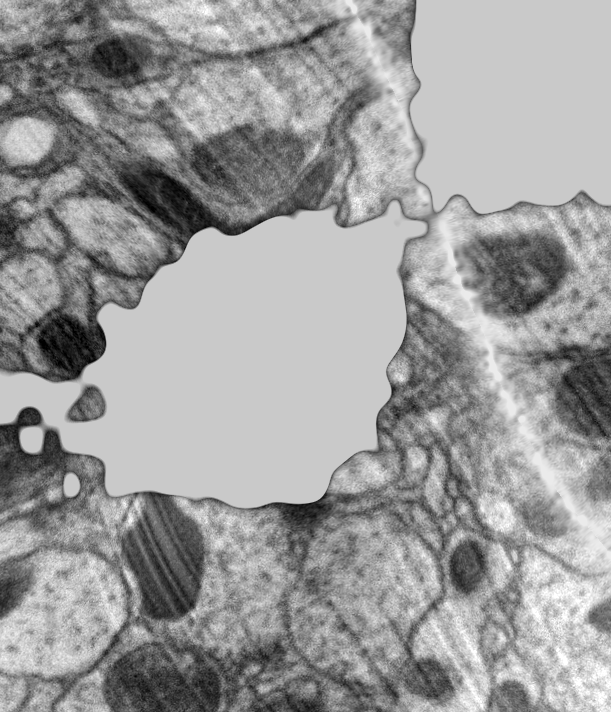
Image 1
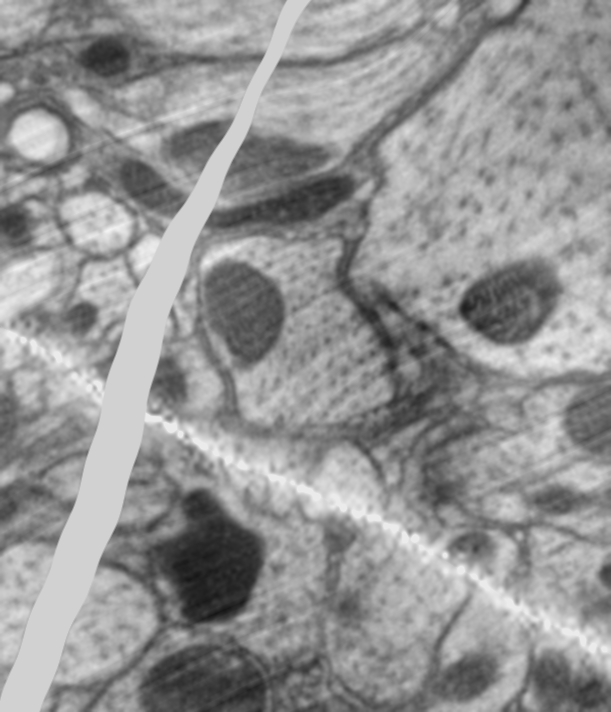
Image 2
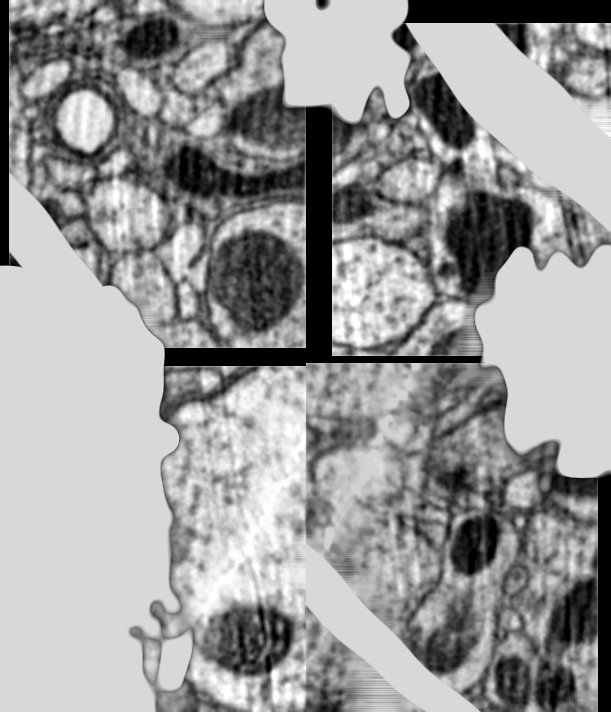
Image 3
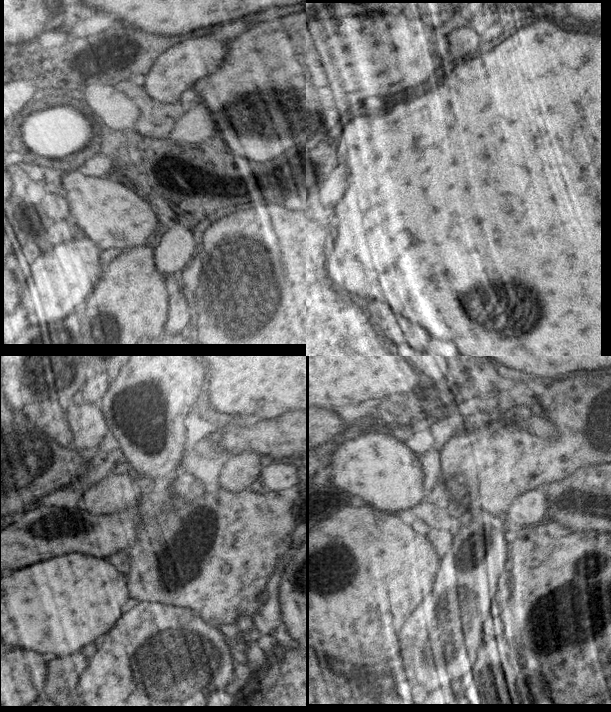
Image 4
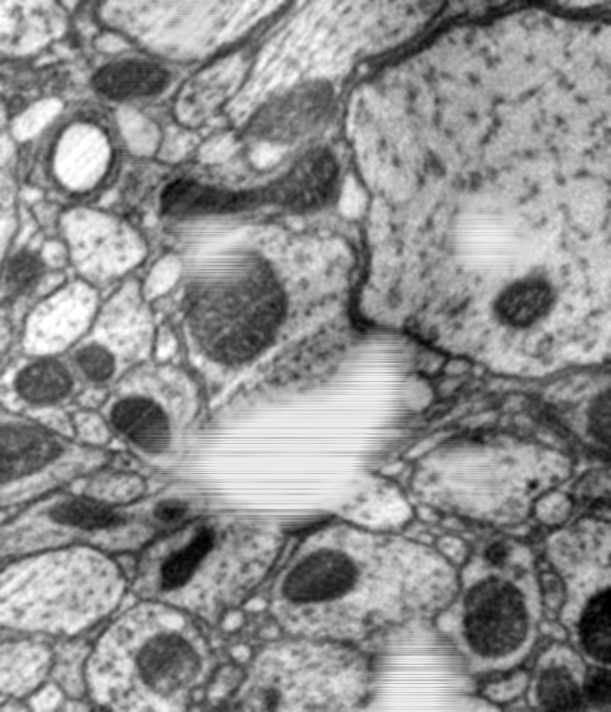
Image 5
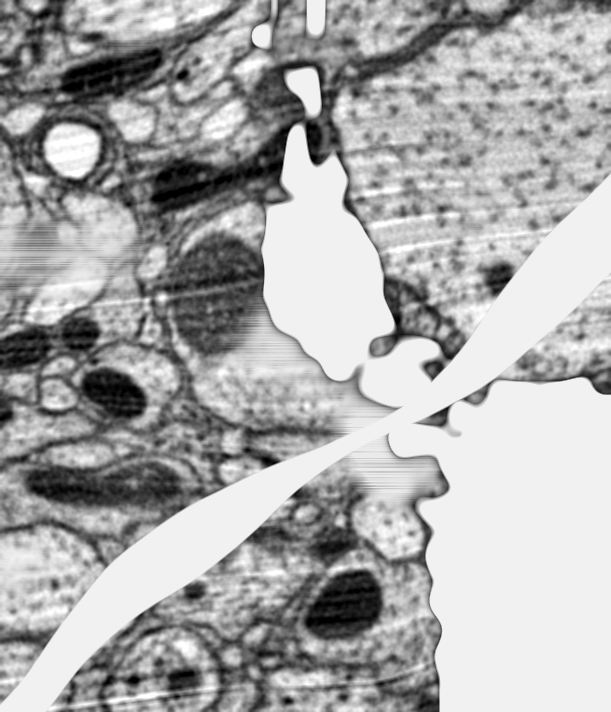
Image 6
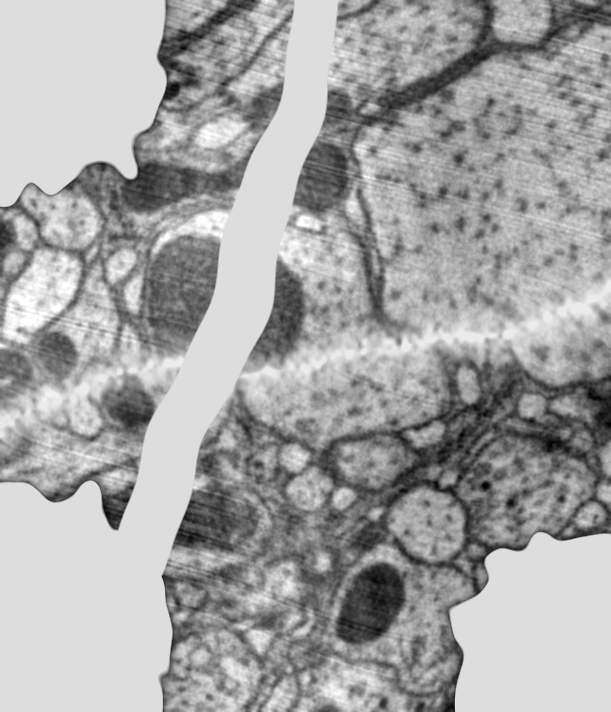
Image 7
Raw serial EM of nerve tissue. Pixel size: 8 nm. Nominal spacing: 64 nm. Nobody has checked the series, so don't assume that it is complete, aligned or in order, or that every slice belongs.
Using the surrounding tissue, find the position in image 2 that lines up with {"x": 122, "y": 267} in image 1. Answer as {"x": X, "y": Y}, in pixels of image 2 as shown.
{"x": 104, "y": 252}

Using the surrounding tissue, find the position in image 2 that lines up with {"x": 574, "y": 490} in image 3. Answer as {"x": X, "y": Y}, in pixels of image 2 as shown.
{"x": 572, "y": 509}

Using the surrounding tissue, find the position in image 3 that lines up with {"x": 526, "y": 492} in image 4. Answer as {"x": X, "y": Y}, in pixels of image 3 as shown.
{"x": 530, "y": 473}

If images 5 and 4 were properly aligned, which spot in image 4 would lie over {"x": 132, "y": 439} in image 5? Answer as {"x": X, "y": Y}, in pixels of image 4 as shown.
{"x": 128, "y": 438}

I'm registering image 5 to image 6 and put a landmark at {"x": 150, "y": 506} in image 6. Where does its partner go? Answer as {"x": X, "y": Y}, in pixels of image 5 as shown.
{"x": 171, "y": 532}

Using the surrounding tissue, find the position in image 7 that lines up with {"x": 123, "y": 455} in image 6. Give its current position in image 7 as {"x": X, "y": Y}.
{"x": 198, "y": 490}

